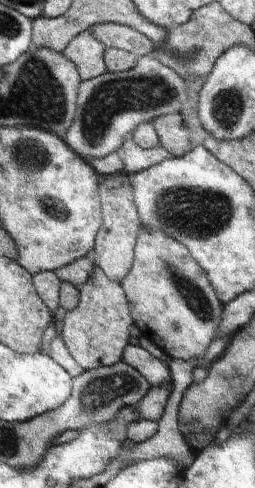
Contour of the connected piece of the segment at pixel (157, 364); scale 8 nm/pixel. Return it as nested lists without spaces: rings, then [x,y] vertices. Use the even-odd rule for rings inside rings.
[[[131,340],[125,346],[121,360],[128,364],[128,366],[135,368],[152,387],[158,385],[170,386],[169,366],[140,347],[138,343]]]

